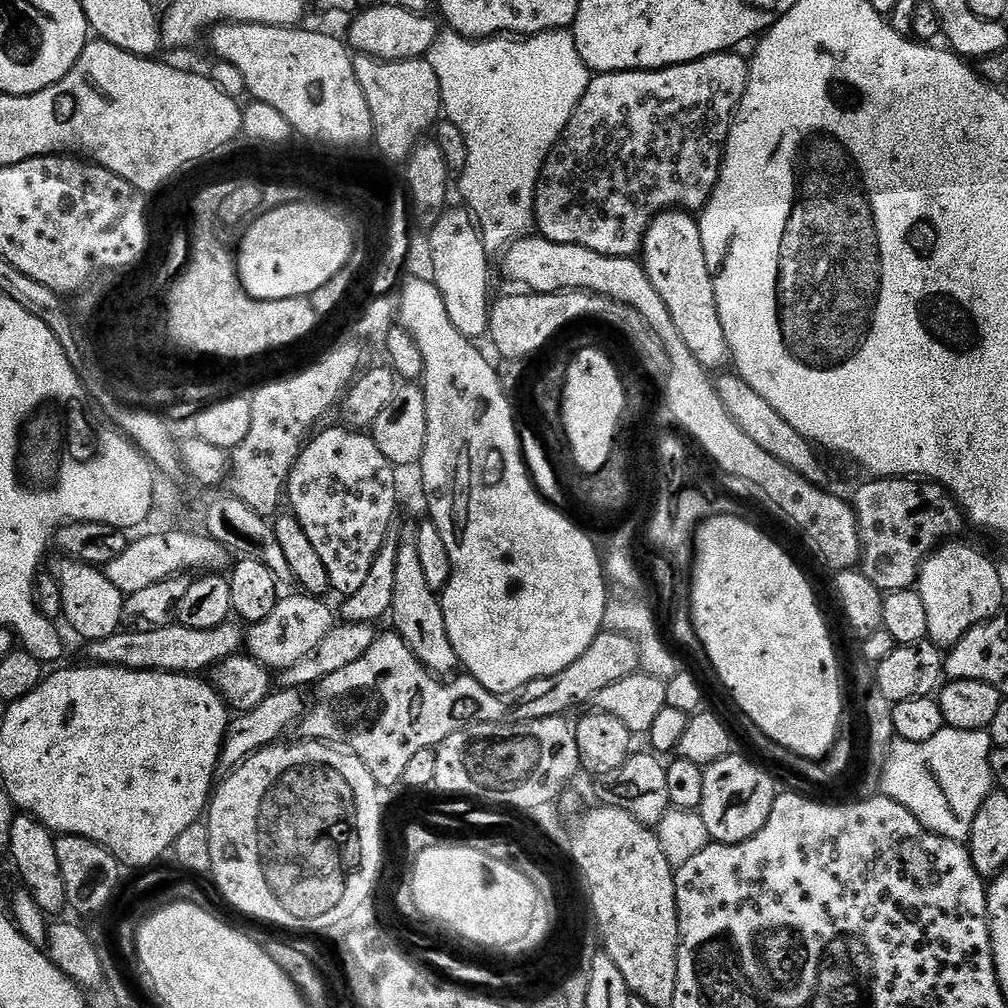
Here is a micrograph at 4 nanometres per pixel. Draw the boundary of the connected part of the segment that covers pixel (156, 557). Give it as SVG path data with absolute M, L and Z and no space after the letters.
M175 530L166 534L151 535L138 541L130 541L126 550L122 550L118 558L113 558L110 563L104 565L102 571L125 596L135 594L137 590L142 590L146 586L154 586L154 582L162 582L171 576L223 573L230 564L229 550L214 538L199 532Z

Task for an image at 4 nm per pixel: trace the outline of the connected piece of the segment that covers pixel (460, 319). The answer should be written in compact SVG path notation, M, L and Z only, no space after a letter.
M459 206L449 207L438 218L438 222L427 233L428 236L428 256L432 259L432 273L430 273L431 279L434 281L436 289L442 294L442 298L446 302L446 314L450 314L450 322L454 322L454 327L458 329L458 334L462 334L466 339L473 342L479 341L479 336L482 338L488 336L488 313L490 311L490 299L488 300L488 259L490 259L490 253L487 248L484 247L484 239L480 236L480 226L476 222L475 216L468 211L467 207Z

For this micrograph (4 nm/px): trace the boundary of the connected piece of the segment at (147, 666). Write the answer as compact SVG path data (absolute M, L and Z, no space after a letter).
M173 622L141 632L121 630L110 638L93 640L87 645L87 659L98 664L110 664L114 668L204 674L218 662L237 655L244 648L245 635L245 629L236 622L214 626L214 630L190 630L190 626Z

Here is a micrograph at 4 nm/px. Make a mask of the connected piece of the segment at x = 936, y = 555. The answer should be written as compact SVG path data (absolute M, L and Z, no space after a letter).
M945 542L920 565L918 591L926 606L928 639L941 650L956 645L974 626L1001 615L1004 580L996 564L976 548L960 542Z

